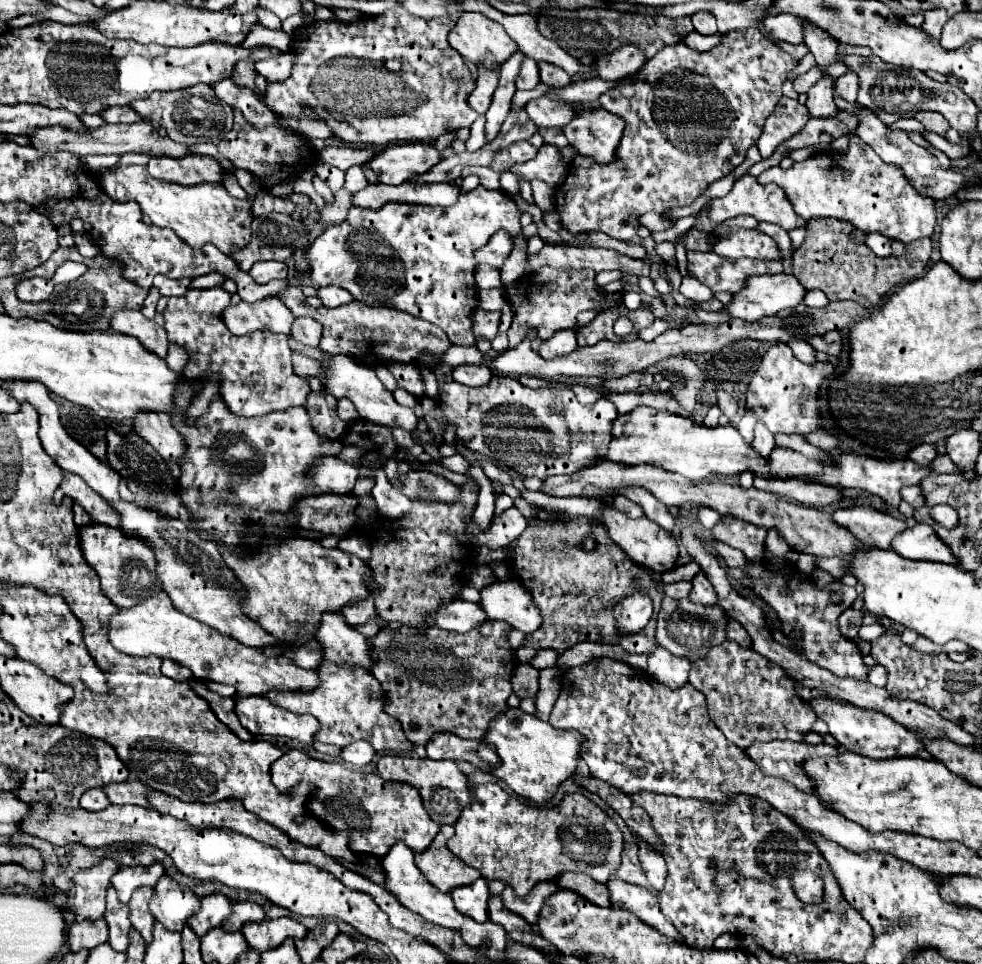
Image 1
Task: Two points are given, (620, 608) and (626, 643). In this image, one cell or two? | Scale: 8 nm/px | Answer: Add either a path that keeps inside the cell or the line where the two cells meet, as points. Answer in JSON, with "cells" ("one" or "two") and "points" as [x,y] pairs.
{"cells":"two","points":[[621,636],[630,635]]}

